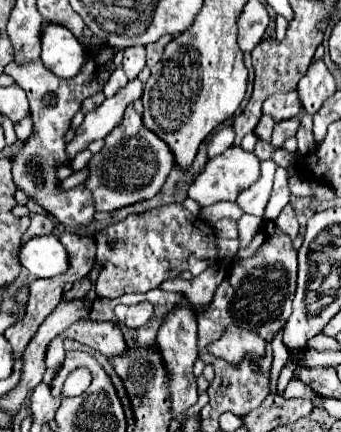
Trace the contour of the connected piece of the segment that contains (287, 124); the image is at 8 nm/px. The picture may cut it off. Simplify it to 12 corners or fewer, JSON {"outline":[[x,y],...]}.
{"outline":[[304,111],[298,117],[278,121],[272,133],[272,145],[280,147],[296,135]]}

